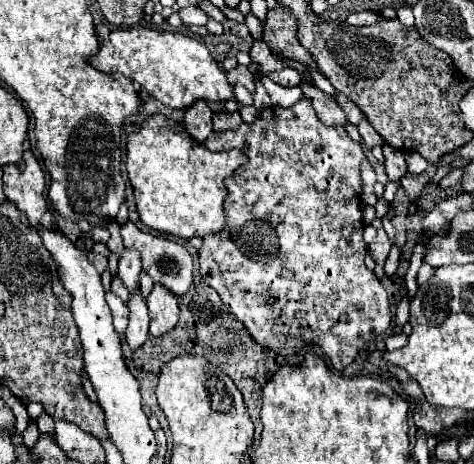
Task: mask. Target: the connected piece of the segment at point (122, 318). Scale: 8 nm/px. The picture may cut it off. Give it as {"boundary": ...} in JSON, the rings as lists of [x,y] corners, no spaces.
{"boundary":[[[106,293],[106,301],[108,301],[110,309],[112,309],[112,319],[114,319],[116,333],[118,335],[124,335],[124,331],[128,327],[128,307],[114,293]]]}

